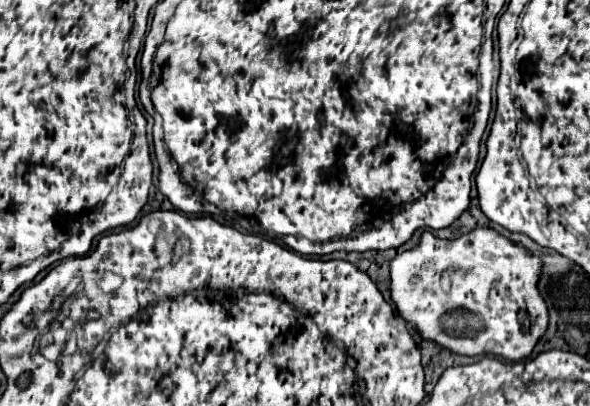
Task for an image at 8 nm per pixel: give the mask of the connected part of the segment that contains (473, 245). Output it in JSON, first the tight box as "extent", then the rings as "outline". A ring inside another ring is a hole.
{"extent":[390,227,548,361],"outline":[[[478,227],[454,241],[439,239],[430,231],[424,231],[420,243],[414,249],[398,253],[390,261],[390,297],[396,305],[398,315],[404,321],[412,323],[420,337],[426,341],[434,341],[442,349],[466,357],[486,353],[518,361],[532,355],[532,349],[548,329],[548,307],[538,291],[540,275],[542,255],[528,253],[524,247],[512,243],[490,227]],[[442,277],[450,279],[450,292],[446,295],[440,286]]]}

